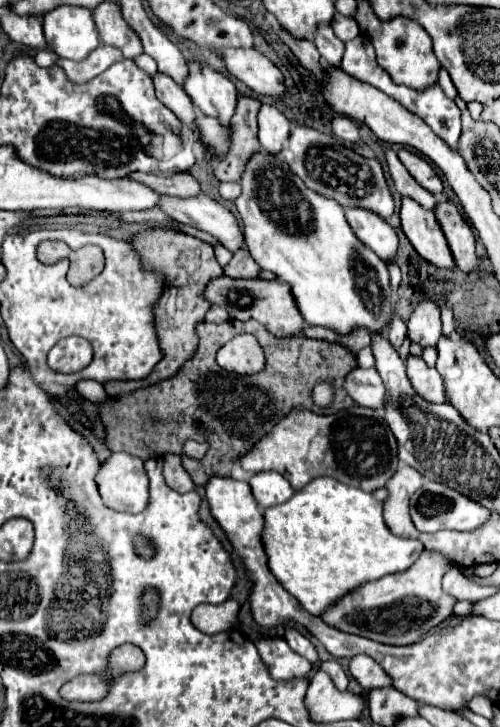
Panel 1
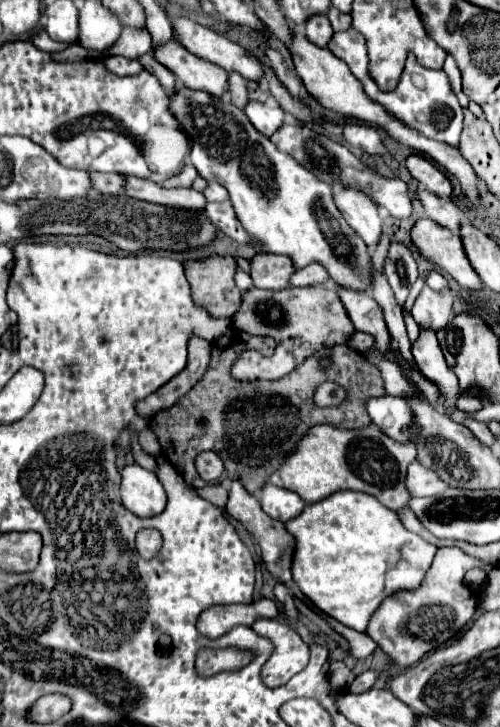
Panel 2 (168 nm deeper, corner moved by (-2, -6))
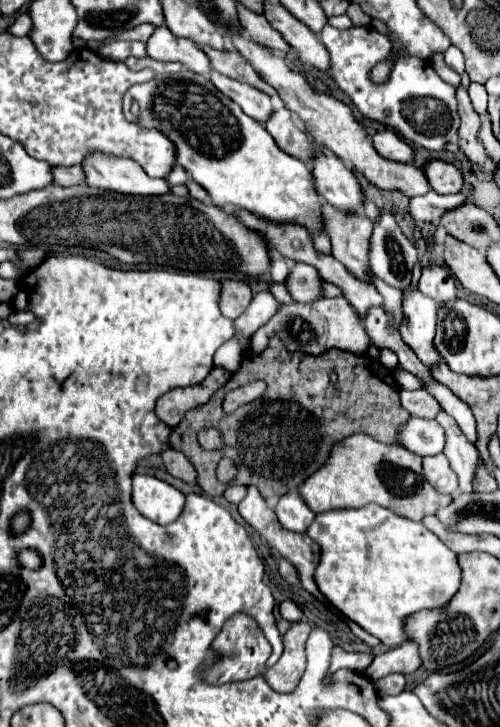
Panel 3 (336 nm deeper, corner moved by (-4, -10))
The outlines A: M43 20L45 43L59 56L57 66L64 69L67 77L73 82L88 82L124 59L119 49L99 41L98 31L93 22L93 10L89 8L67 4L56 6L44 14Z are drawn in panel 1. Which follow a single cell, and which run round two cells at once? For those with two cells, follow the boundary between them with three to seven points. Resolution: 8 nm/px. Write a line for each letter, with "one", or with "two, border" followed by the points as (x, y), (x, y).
A: two, border (100, 42), (80, 60), (59, 58)

